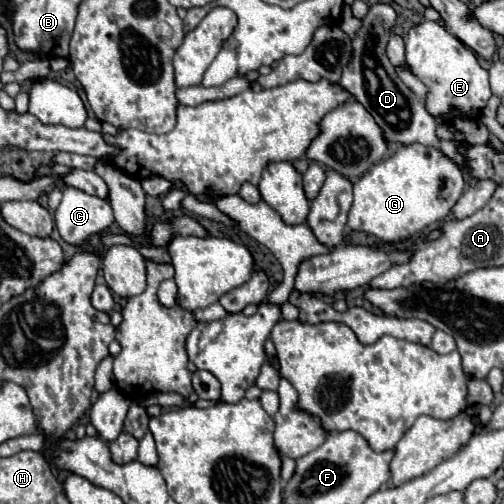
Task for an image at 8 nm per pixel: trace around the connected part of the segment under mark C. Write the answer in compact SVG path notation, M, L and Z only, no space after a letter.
M66 188L62 202L54 212L54 222L62 240L72 246L82 246L90 236L108 230L114 222L114 214L106 200L78 188Z

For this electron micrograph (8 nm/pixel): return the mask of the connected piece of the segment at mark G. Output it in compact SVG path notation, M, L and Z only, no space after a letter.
M408 144L390 158L376 164L354 184L354 202L348 212L348 226L364 230L386 242L398 242L426 232L448 218L464 192L464 174L458 164L438 148Z

